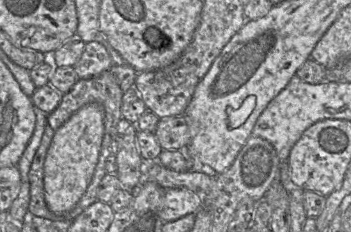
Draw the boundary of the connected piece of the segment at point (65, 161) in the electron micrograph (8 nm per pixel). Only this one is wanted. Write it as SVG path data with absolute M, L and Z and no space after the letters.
M90 103L75 112L54 132L44 162L44 195L49 210L62 215L75 207L90 184L101 150L104 133L104 111L101 105Z

